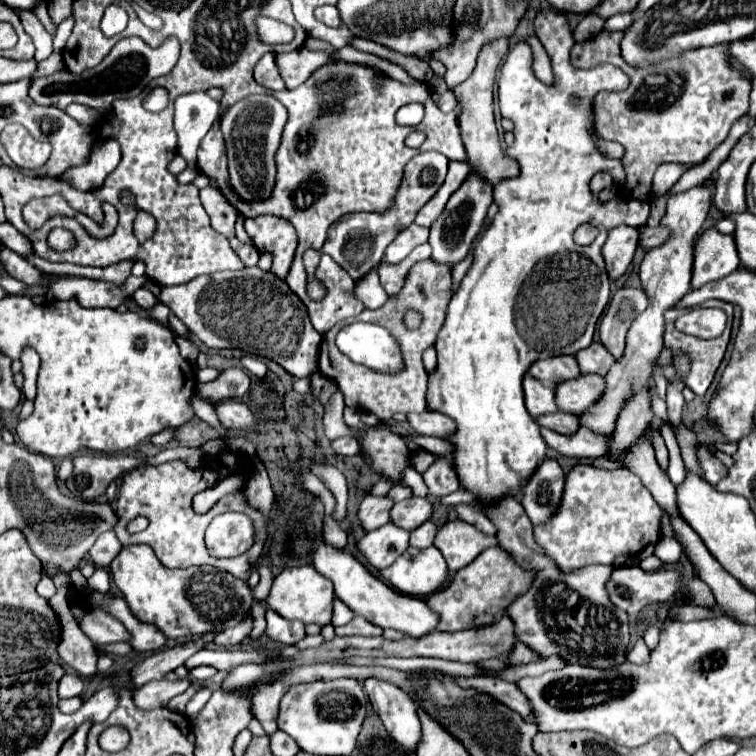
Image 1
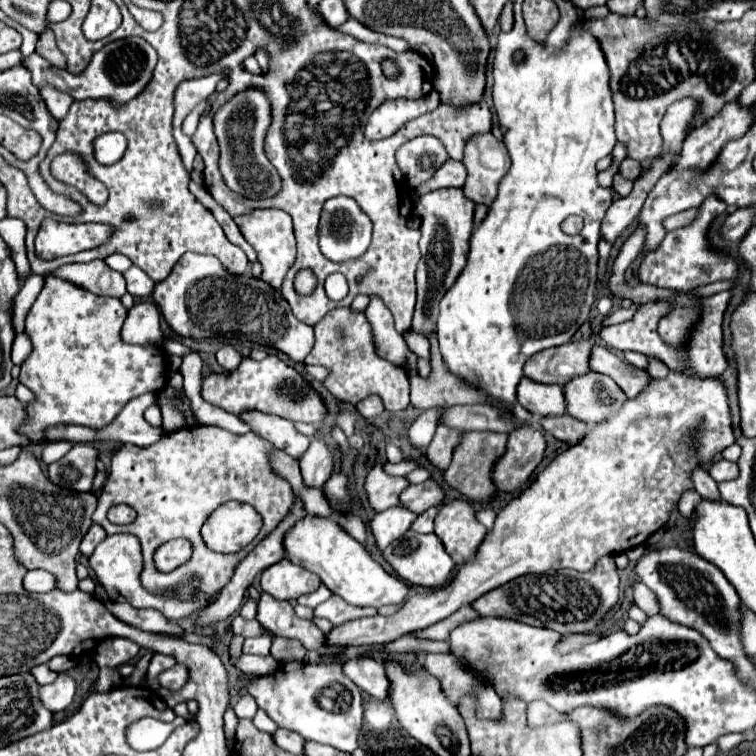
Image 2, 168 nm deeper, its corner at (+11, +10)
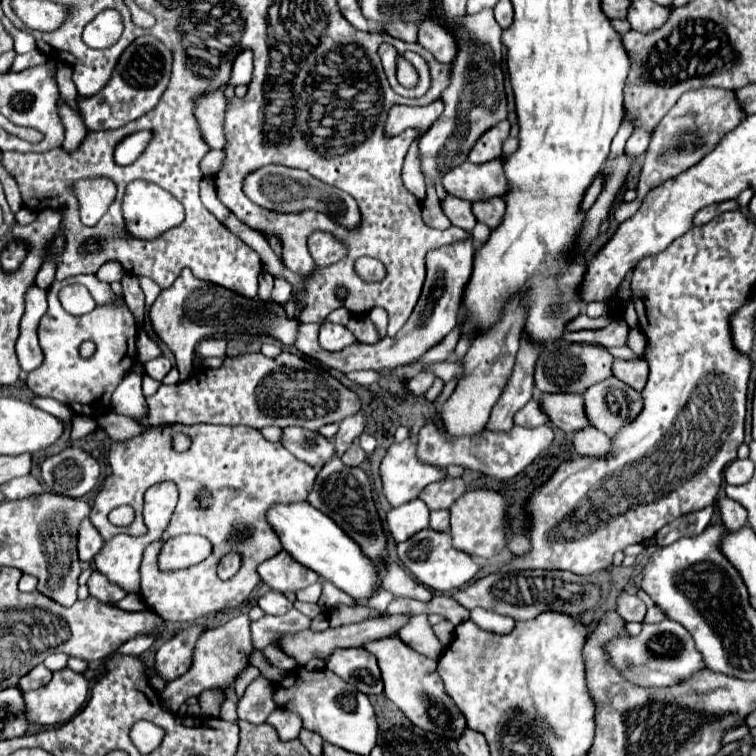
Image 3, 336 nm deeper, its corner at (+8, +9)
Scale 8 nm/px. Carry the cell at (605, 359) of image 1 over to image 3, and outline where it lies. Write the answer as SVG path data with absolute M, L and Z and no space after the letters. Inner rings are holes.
M615 360L615 376L635 390L643 390L647 384L649 366L645 360Z

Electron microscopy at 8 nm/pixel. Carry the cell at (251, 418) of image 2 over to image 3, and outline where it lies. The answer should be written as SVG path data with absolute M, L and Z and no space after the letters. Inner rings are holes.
M293 426L291 430L283 430L283 442L281 442L297 460L309 464L309 466L323 466L335 456L335 444L321 436L319 432L307 430L307 428L297 428Z

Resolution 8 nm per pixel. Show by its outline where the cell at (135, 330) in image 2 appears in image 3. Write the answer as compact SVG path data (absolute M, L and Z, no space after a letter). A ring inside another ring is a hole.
M141 328L139 330L139 334L137 334L137 360L143 364L143 362L147 362L147 360L151 360L151 358L155 358L155 356L161 356L161 350L159 350L159 346L147 336L147 332Z

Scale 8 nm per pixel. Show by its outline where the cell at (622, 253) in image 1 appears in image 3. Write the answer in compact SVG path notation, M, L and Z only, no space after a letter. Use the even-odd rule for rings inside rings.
M701 88L701 90L691 90L685 92L679 102L663 116L659 122L657 130L653 132L653 138L649 142L647 154L645 154L645 164L641 170L641 178L637 184L637 200L633 202L621 202L615 210L613 216L617 222L623 222L635 214L639 208L639 202L651 190L651 186L657 186L659 182L665 182L667 178L673 178L691 166L695 166L701 158L705 158L717 144L719 140L729 134L739 122L745 118L745 110L741 108L737 96L733 90L721 90L721 88Z

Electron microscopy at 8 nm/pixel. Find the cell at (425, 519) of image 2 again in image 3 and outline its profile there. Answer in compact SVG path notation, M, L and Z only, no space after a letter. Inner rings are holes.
M435 510L435 512L431 512L431 528L435 528L435 530L449 530L449 510Z

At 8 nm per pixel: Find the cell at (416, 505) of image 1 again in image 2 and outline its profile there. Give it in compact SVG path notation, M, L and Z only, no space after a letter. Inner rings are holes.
M428 479L420 485L408 485L402 493L400 493L400 505L410 509L412 513L424 513L426 509L434 507L434 505L440 505L444 499L444 491L442 487Z

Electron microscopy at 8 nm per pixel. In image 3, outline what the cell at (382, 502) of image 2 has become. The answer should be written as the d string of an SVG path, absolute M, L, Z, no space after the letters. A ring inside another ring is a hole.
M413 438L395 442L381 462L383 490L391 506L401 506L417 498L431 482L447 478L443 468L423 464L417 458L417 444Z

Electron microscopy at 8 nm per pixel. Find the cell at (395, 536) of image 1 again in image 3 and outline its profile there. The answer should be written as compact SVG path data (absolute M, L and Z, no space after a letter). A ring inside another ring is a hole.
M415 498L403 506L389 510L387 524L395 542L405 542L413 534L429 526L429 508L423 500Z

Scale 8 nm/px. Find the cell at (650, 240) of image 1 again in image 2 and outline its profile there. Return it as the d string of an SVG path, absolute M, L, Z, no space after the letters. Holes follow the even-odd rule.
M686 209L682 213L676 213L676 215L670 215L664 219L664 229L666 231L674 231L674 229L680 229L680 227L686 227L692 223L692 219L696 217L696 209Z

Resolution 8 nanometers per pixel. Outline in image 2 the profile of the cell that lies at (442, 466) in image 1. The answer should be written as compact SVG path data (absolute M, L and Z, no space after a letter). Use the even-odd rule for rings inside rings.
M438 425L434 439L426 449L426 459L434 469L438 469L438 471L446 471L448 469L450 459L452 459L452 451L458 445L460 435L462 433L456 431L456 429L448 429L448 427Z

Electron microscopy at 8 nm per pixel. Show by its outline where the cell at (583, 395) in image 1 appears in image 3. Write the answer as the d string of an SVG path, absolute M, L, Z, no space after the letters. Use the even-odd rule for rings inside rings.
M609 378L607 382L591 386L583 398L591 424L611 438L623 426L631 424L643 410L641 392L633 390L617 378Z

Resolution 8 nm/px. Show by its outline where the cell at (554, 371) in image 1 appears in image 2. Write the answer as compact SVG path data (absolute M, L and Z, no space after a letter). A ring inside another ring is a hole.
M592 341L566 343L536 353L524 365L524 375L538 383L566 385L570 379L588 373L588 353Z

